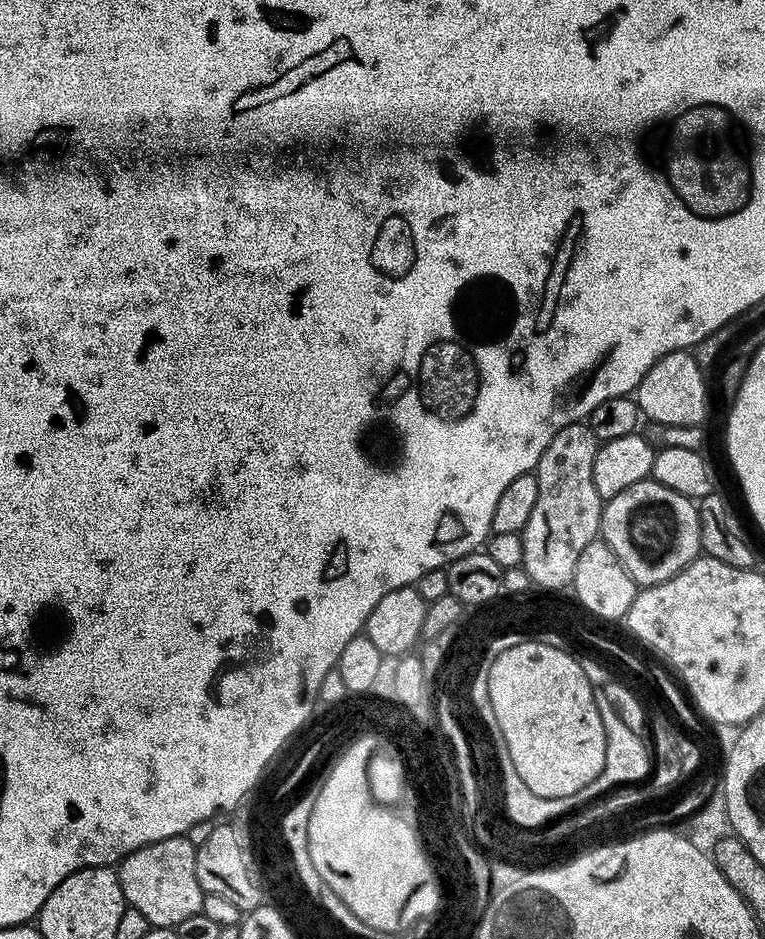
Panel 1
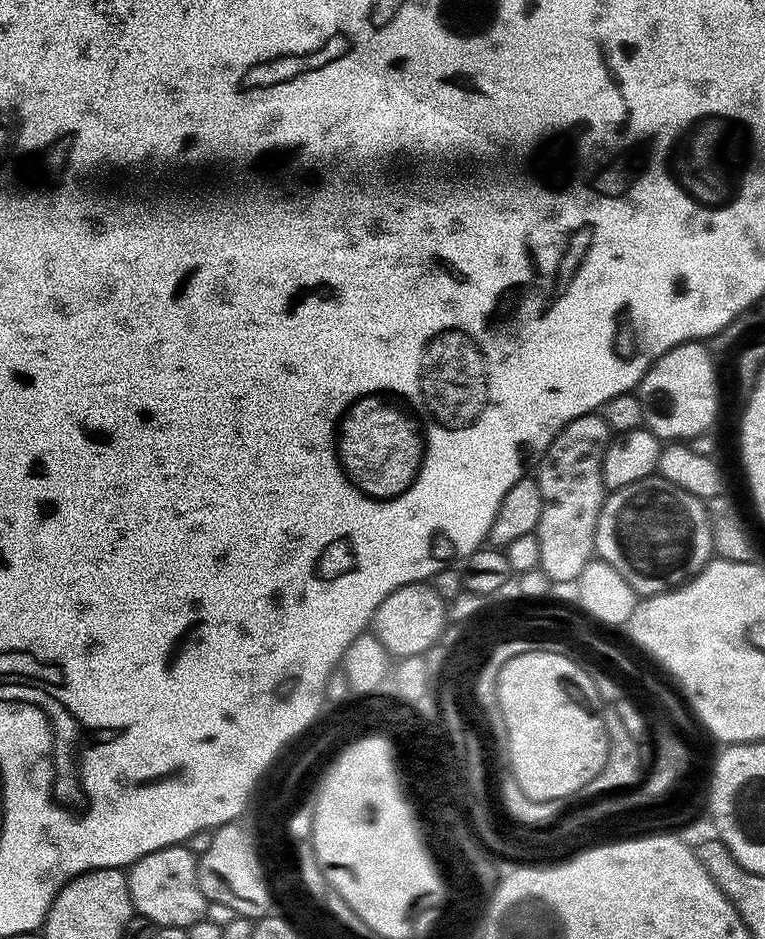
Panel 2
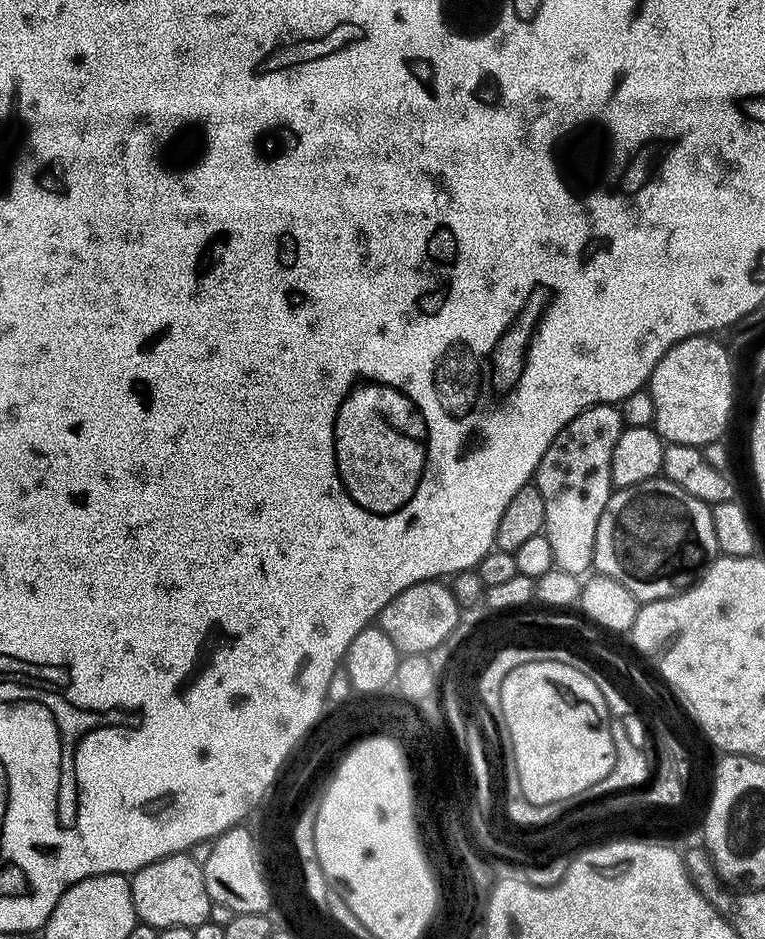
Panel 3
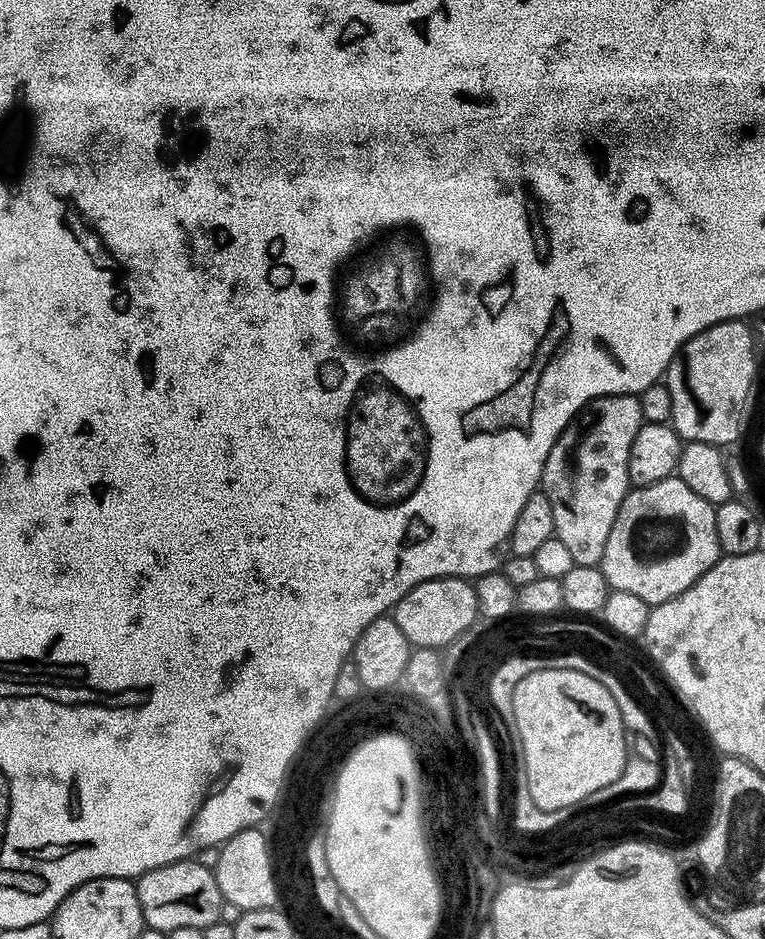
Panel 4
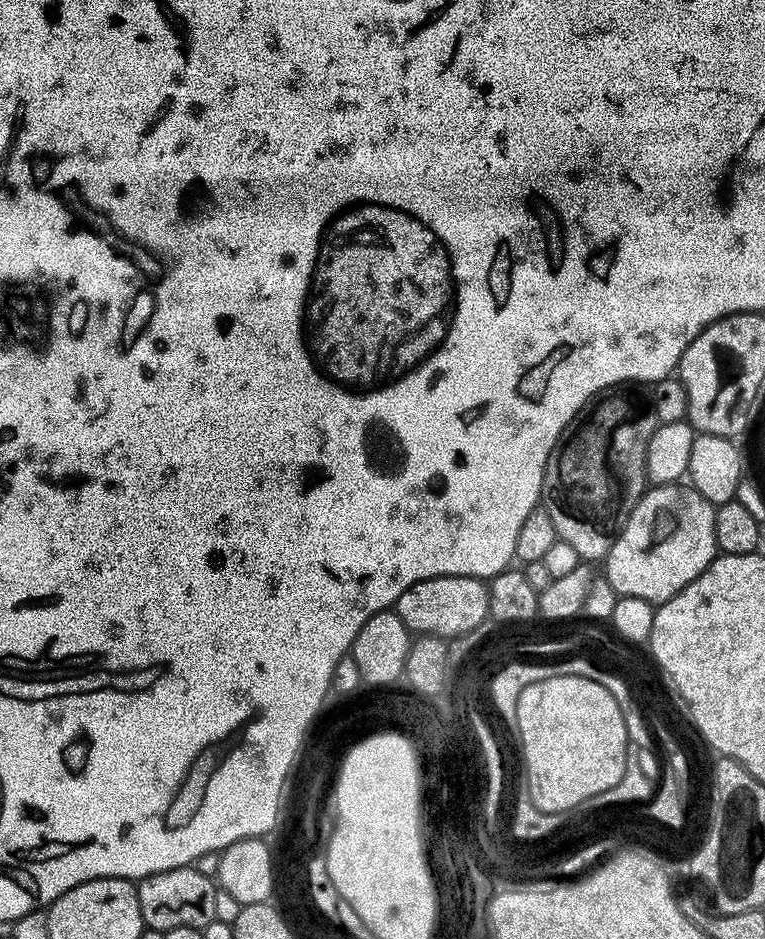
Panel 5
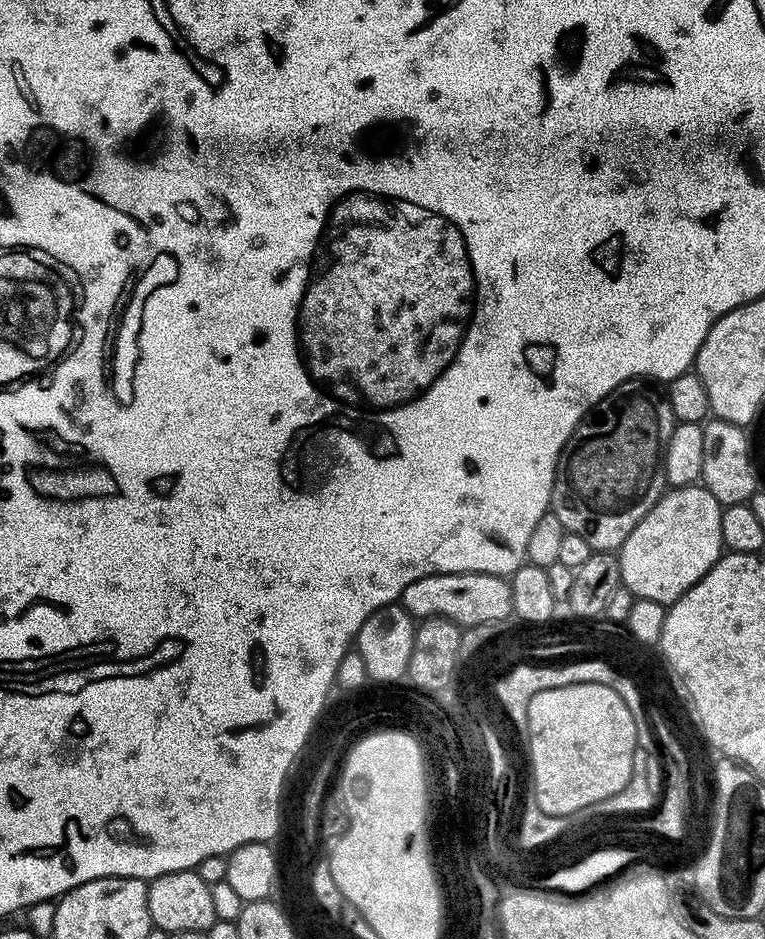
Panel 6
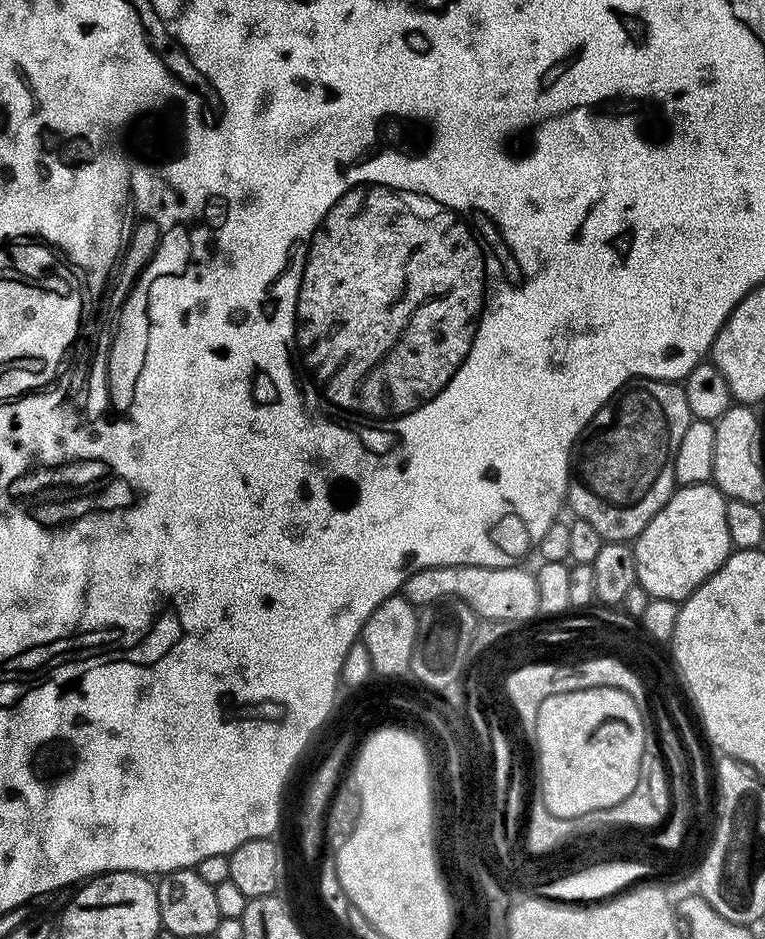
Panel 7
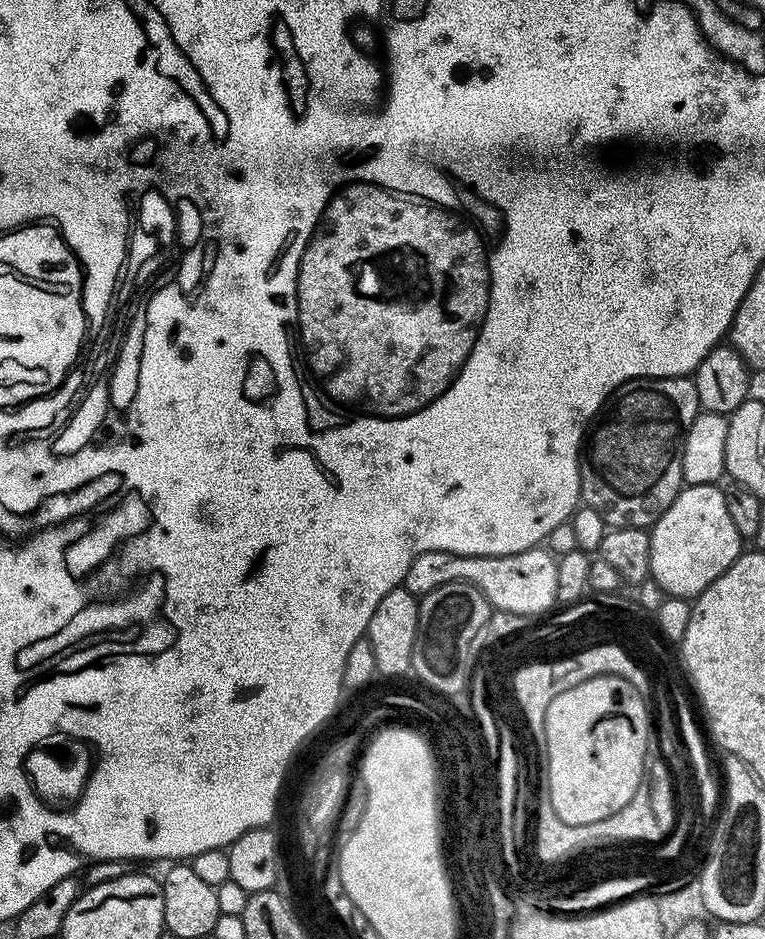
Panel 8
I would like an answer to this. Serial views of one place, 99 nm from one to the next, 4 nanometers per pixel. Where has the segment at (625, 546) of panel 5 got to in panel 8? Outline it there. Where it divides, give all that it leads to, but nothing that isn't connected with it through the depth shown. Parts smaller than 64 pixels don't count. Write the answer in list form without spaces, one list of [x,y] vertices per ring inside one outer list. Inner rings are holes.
[[[690,484],[681,488],[672,505],[650,529],[650,576],[664,594],[672,598],[695,598],[706,590],[742,555],[742,538],[730,522],[726,498],[716,484]]]

